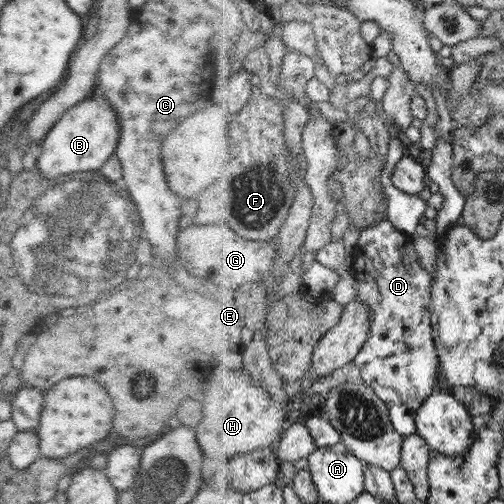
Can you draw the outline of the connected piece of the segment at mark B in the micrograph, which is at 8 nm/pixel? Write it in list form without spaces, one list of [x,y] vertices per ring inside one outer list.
[[[91,95],[70,107],[48,131],[41,144],[40,156],[36,166],[42,177],[55,182],[61,174],[98,170],[116,153],[120,138],[120,121],[118,111],[109,102]]]

